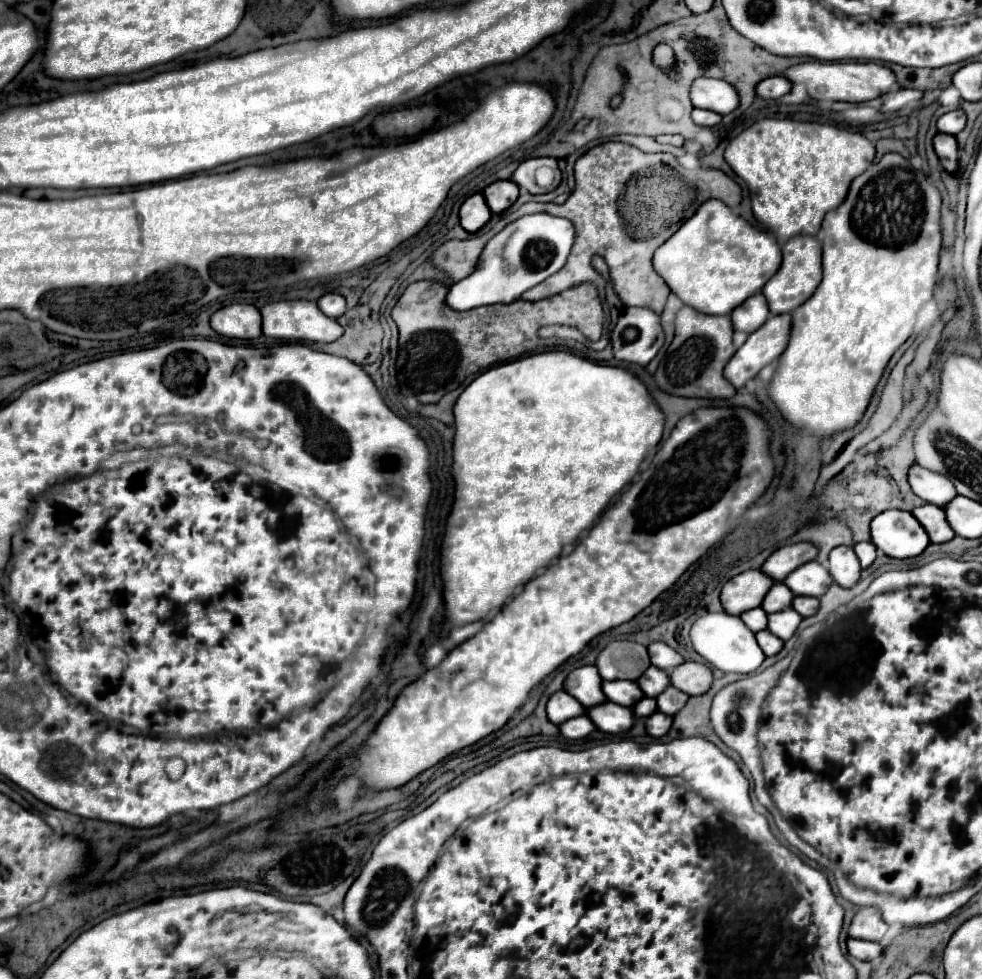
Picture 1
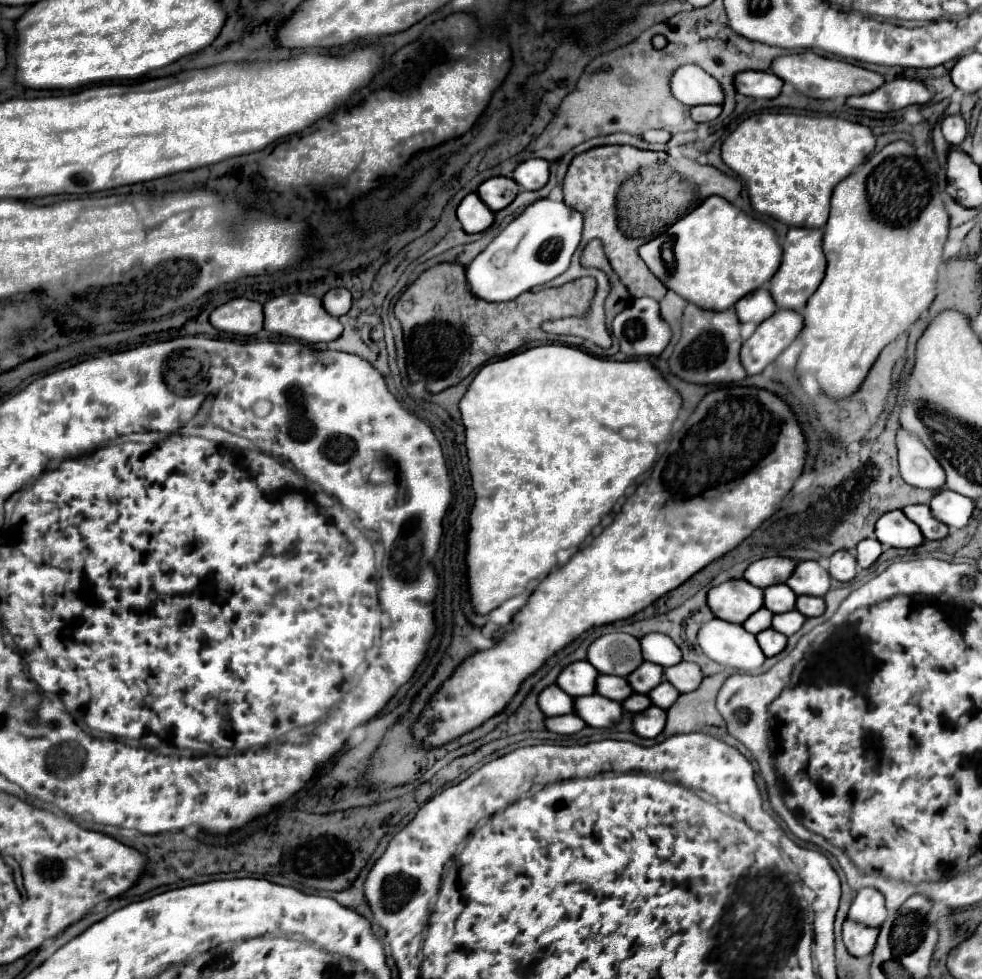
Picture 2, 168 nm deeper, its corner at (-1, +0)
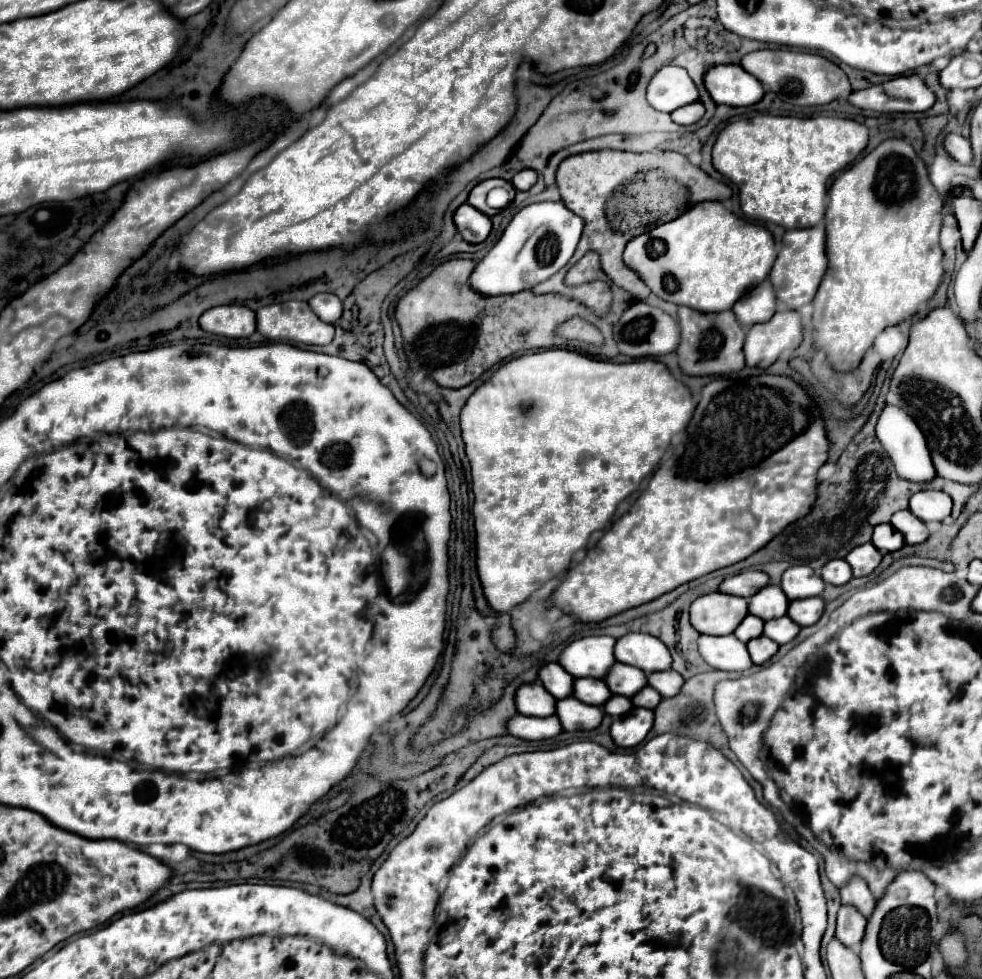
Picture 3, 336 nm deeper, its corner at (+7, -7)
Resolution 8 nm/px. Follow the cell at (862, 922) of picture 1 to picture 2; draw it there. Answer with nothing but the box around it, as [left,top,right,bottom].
[849,888,887,928]

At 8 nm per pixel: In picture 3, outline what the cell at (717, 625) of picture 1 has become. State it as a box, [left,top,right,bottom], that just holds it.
[699,635,753,671]

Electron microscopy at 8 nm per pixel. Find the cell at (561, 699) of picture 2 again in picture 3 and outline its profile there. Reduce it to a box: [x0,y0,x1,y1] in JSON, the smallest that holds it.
[515,681,555,717]

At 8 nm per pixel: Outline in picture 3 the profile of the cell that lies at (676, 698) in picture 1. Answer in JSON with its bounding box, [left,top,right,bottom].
[631,685,661,709]

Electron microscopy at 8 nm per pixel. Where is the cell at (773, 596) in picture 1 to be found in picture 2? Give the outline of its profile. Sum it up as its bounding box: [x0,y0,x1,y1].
[763,584,795,614]

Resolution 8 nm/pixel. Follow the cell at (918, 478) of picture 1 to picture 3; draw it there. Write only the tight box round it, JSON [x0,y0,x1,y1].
[875,403,935,481]

